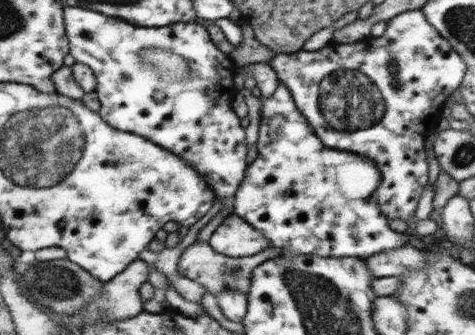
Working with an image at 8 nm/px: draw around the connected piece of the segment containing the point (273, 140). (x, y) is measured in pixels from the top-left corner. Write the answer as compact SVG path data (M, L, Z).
M277 86L269 99L260 99L257 159L247 167L240 191L235 195L234 215L258 229L268 239L268 247L276 247L282 257L318 255L325 257L368 258L409 245L409 237L397 233L377 206L375 192L381 185L381 172L375 162L361 155L335 151L318 139L306 117L297 109L288 87Z

